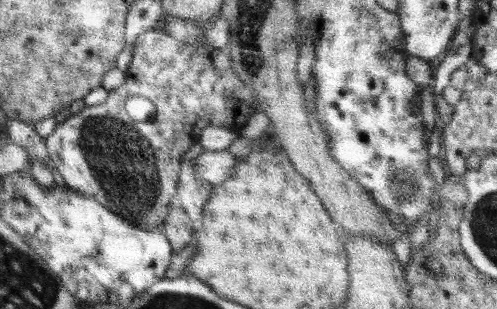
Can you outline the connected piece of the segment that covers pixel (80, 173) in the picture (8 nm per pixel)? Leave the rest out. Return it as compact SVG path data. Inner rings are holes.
M151 29L145 31L141 35L135 37L135 51L133 51L133 57L131 57L131 63L126 71L127 77L125 83L108 91L107 99L99 105L86 106L81 112L73 114L67 120L60 122L56 130L49 134L44 140L46 143L47 152L49 152L51 163L53 167L57 168L59 175L64 179L67 187L79 192L85 196L93 197L100 205L103 205L108 211L115 213L123 220L130 221L134 225L143 228L161 227L163 221L167 218L169 211L171 211L171 198L176 195L177 181L179 179L180 158L182 153L185 153L192 145L198 143L200 133L211 125L215 127L225 127L225 129L231 129L239 133L249 121L252 115L255 115L255 109L257 109L257 98L255 98L255 90L251 86L247 86L233 70L233 64L231 64L231 52L229 48L216 48L207 43L205 44L189 44L184 41L176 40L174 37L167 35L165 31L159 29ZM133 95L141 95L146 97L155 106L156 112L151 121L136 122L128 116L125 111L125 101Z

